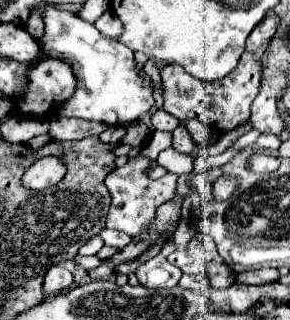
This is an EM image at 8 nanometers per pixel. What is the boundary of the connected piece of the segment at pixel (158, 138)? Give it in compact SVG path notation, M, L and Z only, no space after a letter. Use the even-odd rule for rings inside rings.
M154 132L148 144L140 150L138 156L130 158L122 168L112 170L104 184L112 196L112 204L106 216L106 228L126 232L128 236L138 236L142 232L150 230L150 224L156 220L156 210L162 206L166 200L170 200L176 192L176 176L164 176L158 180L150 180L146 176L146 168L158 158L158 154L166 148L172 146L172 134L170 132Z

